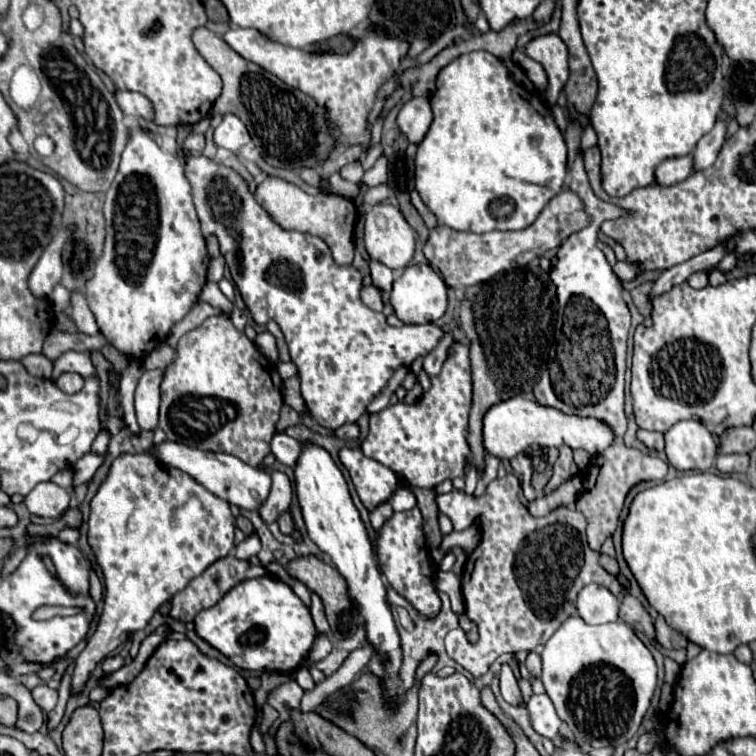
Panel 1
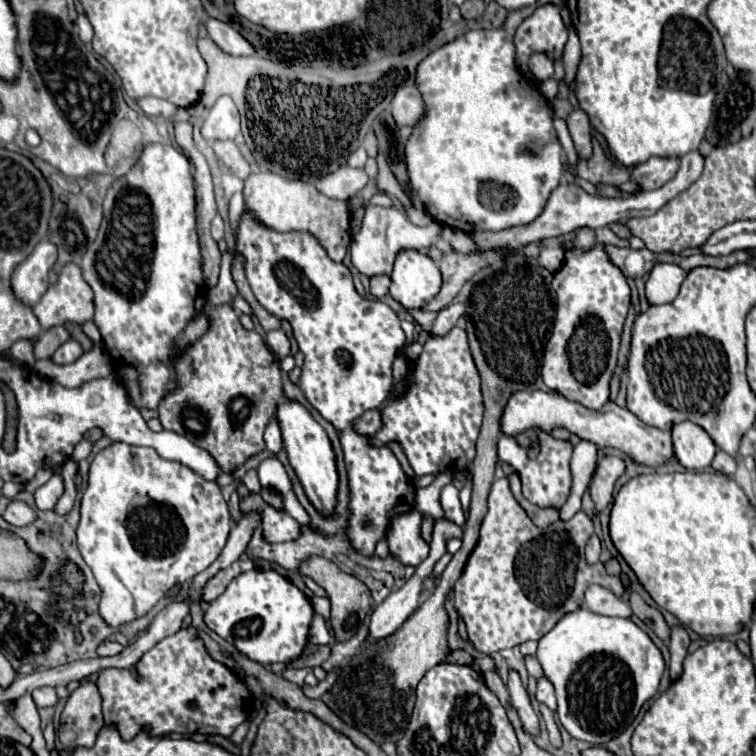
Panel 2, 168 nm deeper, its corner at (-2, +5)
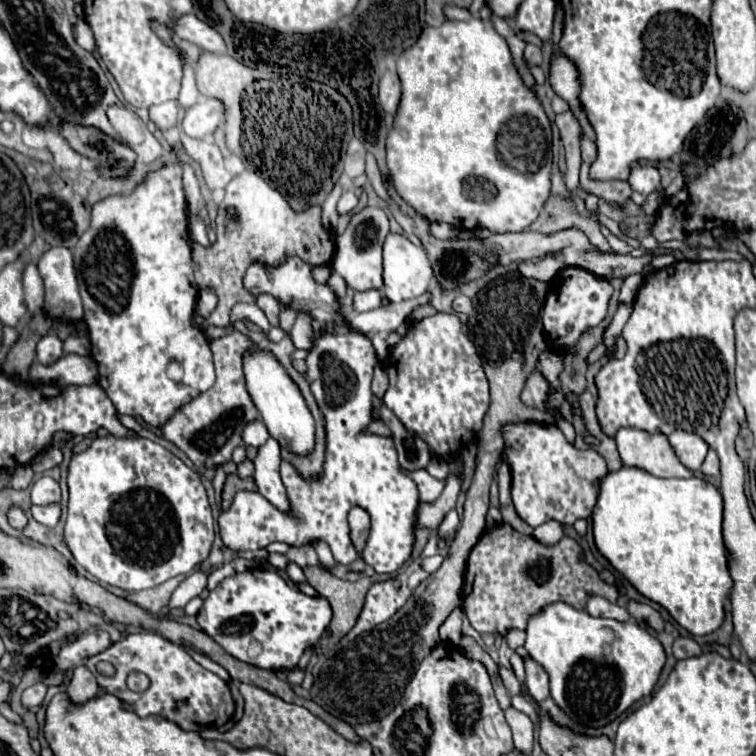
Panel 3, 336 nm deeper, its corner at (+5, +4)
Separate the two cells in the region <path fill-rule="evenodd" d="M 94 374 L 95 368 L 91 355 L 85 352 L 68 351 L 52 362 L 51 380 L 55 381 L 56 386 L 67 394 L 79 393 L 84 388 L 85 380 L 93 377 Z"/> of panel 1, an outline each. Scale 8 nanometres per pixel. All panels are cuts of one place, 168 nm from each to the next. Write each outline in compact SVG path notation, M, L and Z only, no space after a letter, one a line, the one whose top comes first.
M68 351L52 362L51 380L58 380L61 375L68 372L79 373L85 380L93 377L95 368L91 355L85 352Z
M76 372L64 373L58 380L55 380L56 386L67 394L79 393L84 388L85 379Z

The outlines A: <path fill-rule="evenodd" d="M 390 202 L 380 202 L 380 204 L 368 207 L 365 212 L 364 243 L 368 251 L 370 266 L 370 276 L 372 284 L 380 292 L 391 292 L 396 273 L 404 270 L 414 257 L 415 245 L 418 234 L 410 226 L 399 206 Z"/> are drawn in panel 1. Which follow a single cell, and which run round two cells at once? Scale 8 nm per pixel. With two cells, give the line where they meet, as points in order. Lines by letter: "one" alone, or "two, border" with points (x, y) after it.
A: two, border (371, 260), (378, 260), (395, 273)

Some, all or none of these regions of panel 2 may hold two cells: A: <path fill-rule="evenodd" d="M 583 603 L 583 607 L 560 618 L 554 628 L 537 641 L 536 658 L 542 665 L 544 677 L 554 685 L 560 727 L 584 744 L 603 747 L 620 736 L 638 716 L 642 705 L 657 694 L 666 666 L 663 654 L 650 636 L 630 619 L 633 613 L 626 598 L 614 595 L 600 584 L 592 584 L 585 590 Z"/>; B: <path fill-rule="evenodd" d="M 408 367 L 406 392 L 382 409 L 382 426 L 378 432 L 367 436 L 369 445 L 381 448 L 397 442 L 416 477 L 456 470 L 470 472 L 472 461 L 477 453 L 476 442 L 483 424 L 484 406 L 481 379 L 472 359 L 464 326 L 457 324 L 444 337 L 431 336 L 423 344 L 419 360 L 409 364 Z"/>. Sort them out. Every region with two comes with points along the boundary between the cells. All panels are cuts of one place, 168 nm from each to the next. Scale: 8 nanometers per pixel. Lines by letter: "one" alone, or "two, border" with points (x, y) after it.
A: two, border (583, 606), (600, 615), (629, 618)
B: one

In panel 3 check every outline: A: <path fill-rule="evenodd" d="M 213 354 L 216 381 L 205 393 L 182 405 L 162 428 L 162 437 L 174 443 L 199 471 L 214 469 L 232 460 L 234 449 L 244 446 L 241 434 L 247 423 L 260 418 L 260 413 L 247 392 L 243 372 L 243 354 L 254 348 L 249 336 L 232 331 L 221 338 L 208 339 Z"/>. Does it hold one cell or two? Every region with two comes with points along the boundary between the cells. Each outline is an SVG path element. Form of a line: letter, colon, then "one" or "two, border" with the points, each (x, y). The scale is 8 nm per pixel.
A: one

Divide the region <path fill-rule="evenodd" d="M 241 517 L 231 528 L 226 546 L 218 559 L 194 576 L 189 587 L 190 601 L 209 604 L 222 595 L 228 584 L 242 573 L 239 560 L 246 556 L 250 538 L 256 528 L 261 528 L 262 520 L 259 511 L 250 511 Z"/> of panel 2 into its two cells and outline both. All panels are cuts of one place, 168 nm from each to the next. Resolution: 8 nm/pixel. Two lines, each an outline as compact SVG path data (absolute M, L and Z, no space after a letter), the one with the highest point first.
M250 511L241 517L240 521L231 528L226 546L222 549L218 559L206 570L194 576L189 587L190 601L201 601L200 592L206 580L214 576L218 570L228 568L233 562L239 561L246 556L250 538L252 538L256 528L261 528L262 520L259 511Z
M240 561L233 562L228 568L218 570L214 576L206 580L206 583L202 585L201 602L207 605L210 601L214 601L226 591L228 584L241 573Z

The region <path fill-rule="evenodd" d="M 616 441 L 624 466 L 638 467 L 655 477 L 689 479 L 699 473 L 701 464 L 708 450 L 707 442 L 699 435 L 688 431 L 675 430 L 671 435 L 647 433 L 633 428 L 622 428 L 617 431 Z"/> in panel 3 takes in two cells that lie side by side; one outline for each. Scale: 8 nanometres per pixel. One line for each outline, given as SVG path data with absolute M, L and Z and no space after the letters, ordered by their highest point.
M633 428L617 431L616 441L624 466L638 467L655 477L684 478L695 476L691 469L682 465L663 433L647 433Z
M675 430L668 436L668 440L682 465L695 474L699 473L701 464L710 449L707 442L695 433L682 430Z

